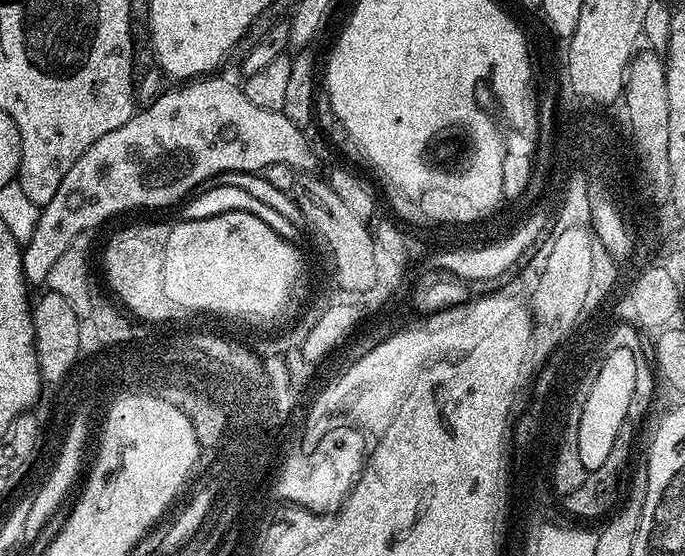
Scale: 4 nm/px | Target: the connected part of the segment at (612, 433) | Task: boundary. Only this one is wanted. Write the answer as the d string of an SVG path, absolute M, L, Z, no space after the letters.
M627 354L605 358L590 387L586 404L582 408L581 422L578 423L578 453L582 457L582 466L586 466L588 472L598 470L598 466L606 462L614 446L614 438L618 438L618 430L629 423L630 398L634 394L634 362L637 359Z

